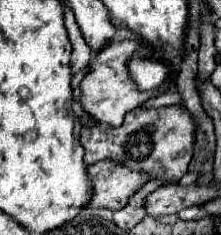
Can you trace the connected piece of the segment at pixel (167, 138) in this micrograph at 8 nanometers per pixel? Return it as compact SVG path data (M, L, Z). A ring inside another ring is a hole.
M162 106L162 108L138 108L126 116L126 122L118 128L108 124L94 124L92 128L84 126L82 130L82 146L86 146L86 160L106 160L114 158L126 164L132 170L142 170L152 178L162 178L166 182L178 182L186 172L194 152L194 134L196 134L196 120L184 106Z

